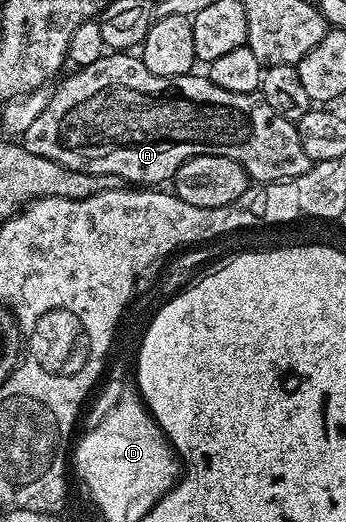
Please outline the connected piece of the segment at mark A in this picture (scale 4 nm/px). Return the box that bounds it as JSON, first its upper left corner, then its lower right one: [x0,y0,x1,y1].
[20,53,312,185]

